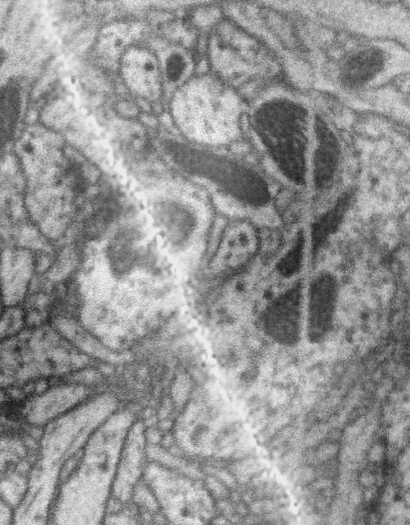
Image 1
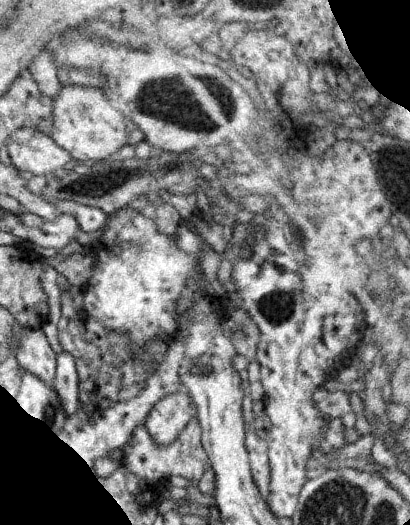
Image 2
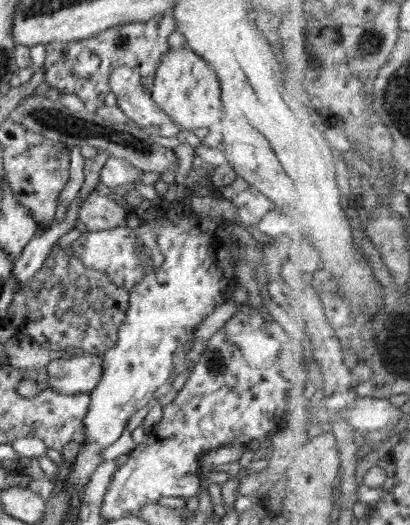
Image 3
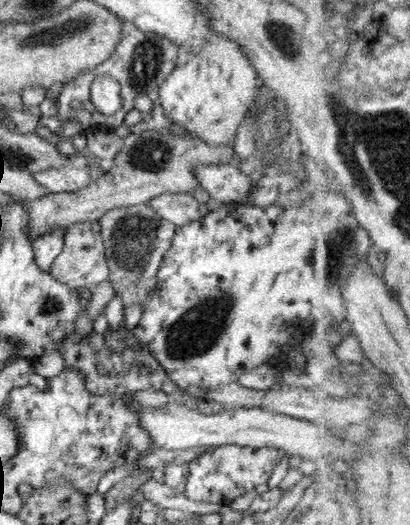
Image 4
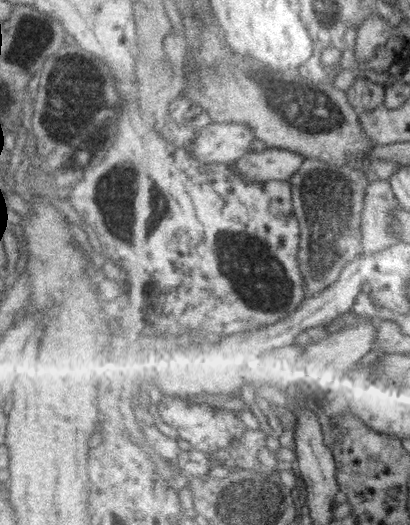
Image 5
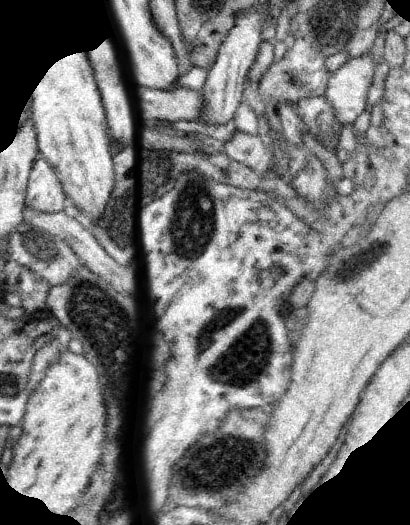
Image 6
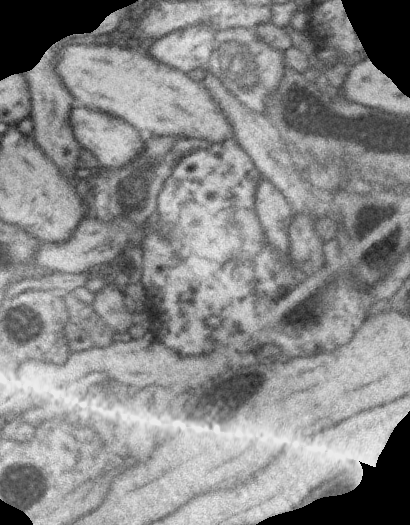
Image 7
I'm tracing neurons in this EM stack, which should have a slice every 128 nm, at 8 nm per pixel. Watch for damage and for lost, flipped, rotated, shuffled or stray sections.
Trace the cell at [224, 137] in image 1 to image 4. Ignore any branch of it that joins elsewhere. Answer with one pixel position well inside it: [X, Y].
[209, 96]

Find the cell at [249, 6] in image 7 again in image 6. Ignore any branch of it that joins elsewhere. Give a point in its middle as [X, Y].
[12, 160]

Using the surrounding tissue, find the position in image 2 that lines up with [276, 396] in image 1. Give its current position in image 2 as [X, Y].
[338, 303]

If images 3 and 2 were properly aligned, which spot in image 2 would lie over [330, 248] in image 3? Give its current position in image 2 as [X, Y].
[288, 150]

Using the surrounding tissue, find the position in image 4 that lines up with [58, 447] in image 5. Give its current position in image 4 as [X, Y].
[377, 504]

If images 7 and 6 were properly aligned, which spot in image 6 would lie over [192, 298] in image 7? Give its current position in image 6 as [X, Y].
[243, 238]

